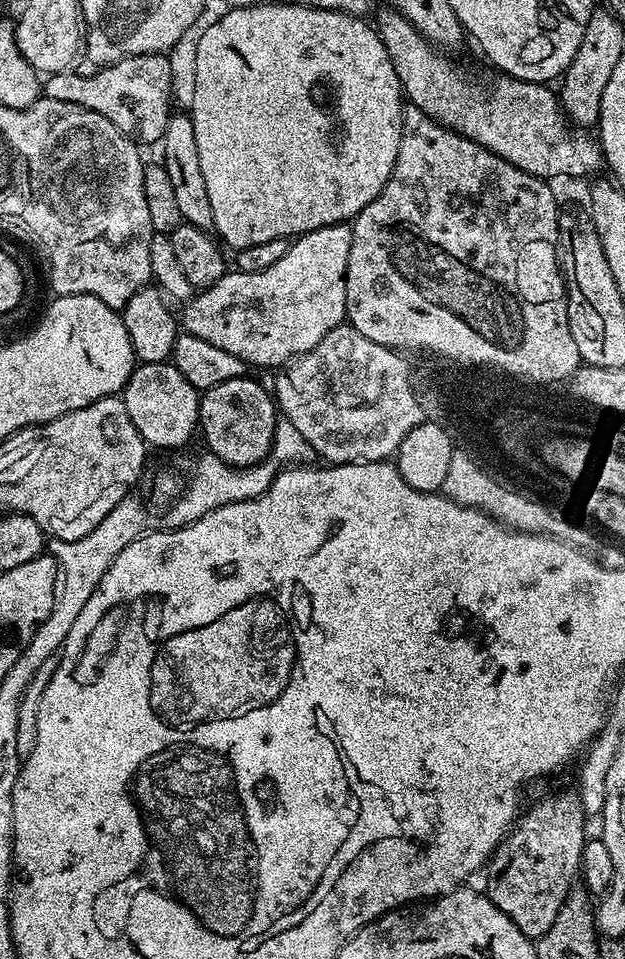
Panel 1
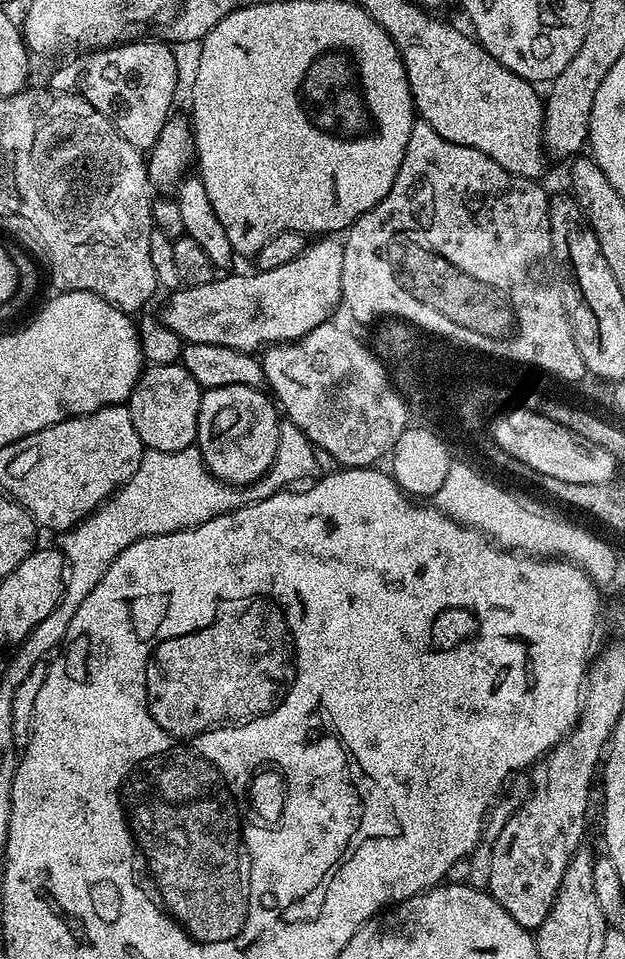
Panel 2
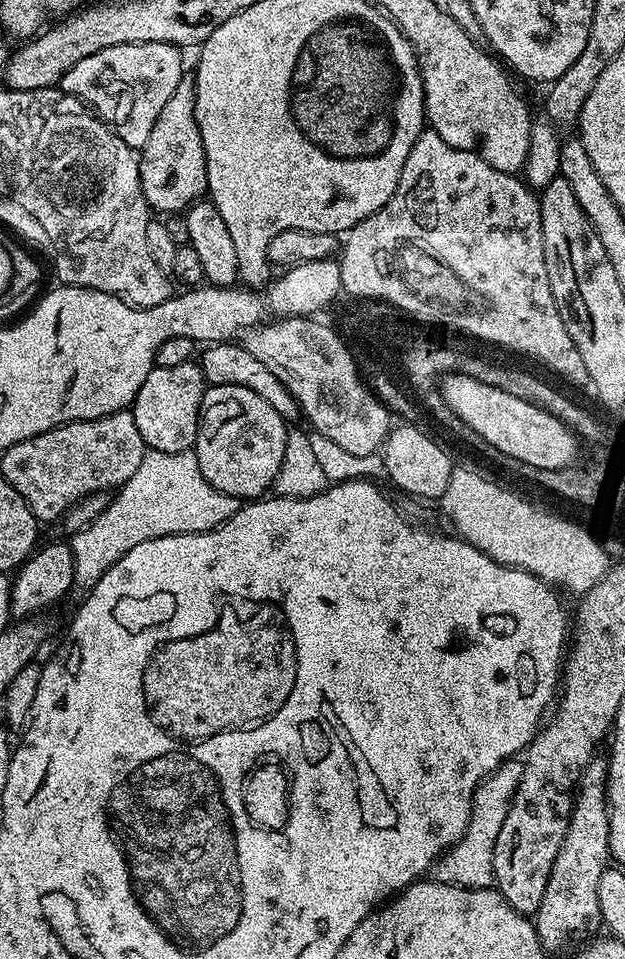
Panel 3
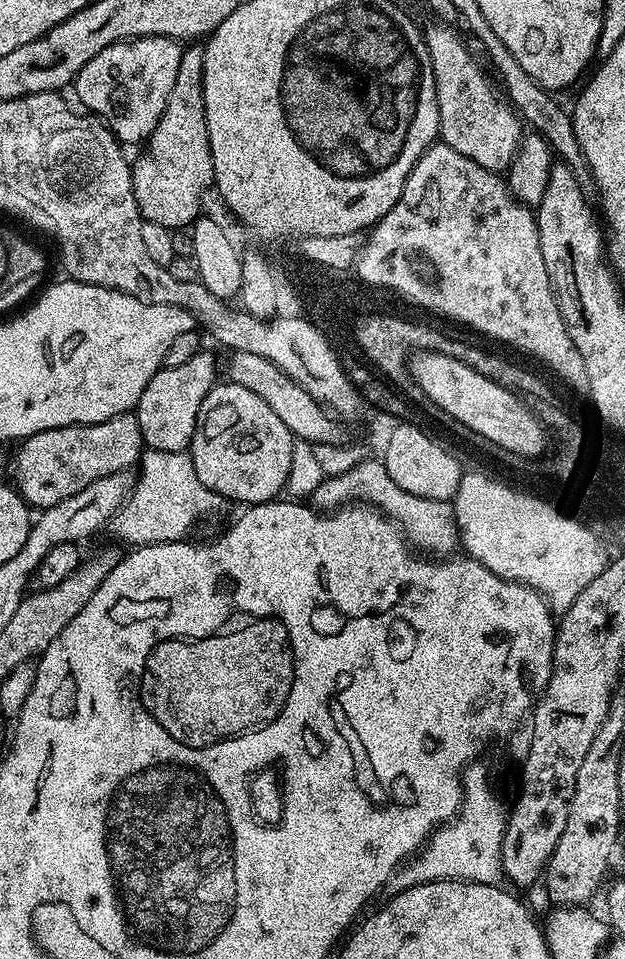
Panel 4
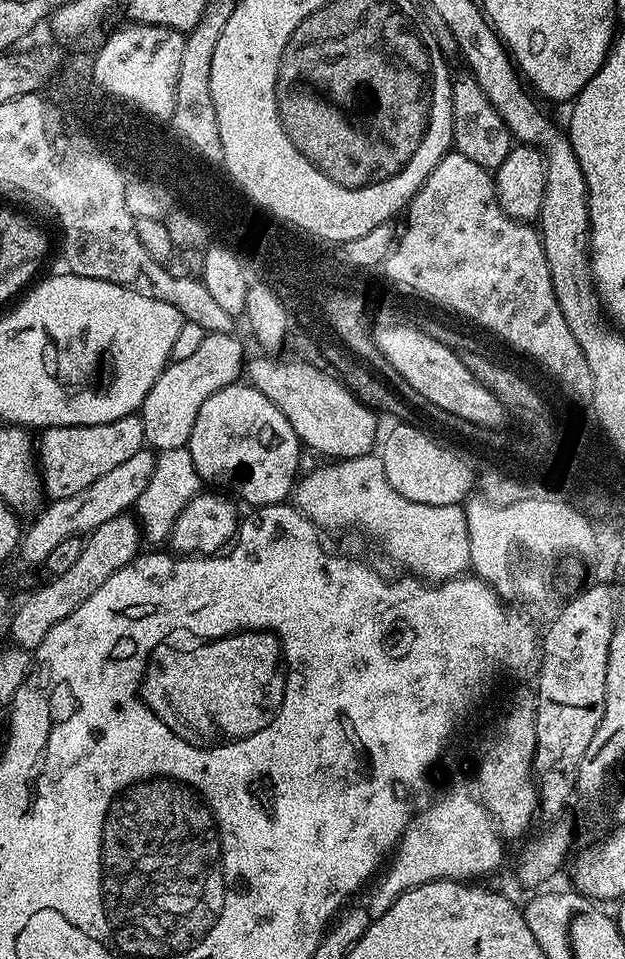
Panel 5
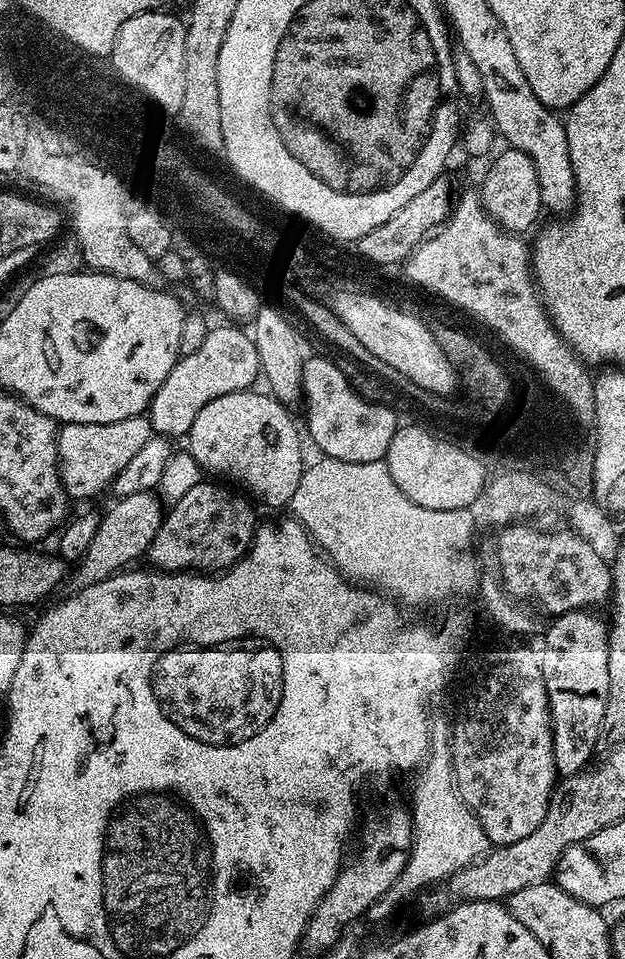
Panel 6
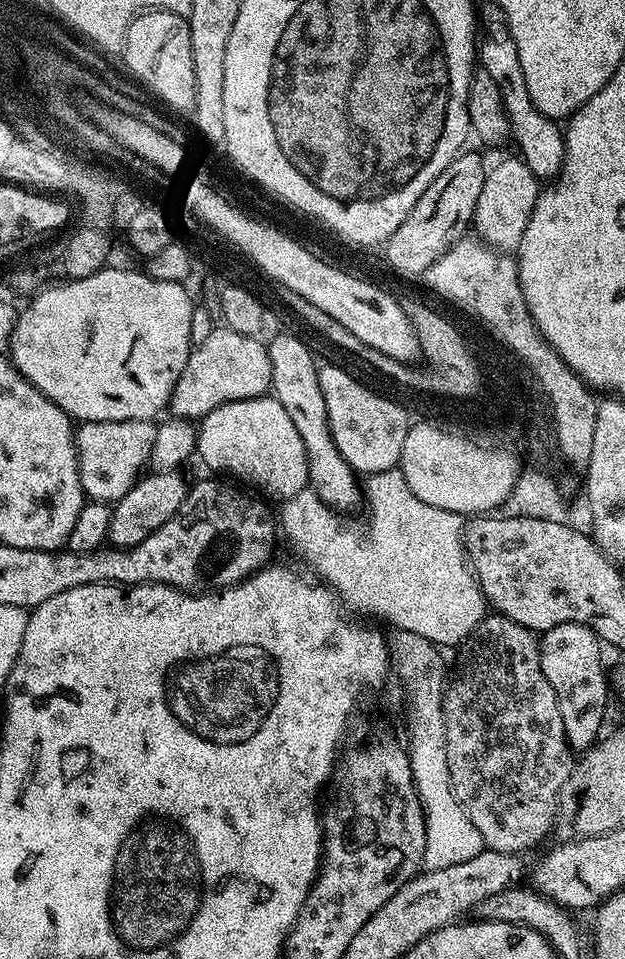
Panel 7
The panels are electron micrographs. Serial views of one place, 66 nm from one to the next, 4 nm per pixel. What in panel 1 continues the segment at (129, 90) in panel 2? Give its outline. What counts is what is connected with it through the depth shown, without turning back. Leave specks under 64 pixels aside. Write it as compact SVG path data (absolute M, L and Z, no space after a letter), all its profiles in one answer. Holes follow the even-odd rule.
M142 54L141 56L127 56L113 64L105 64L97 67L93 76L75 76L75 71L51 73L43 81L42 92L49 100L58 102L70 102L71 104L81 104L83 108L94 110L102 114L124 136L131 138L137 145L144 144L159 145L164 139L164 130L168 125L170 109L168 103L172 100L172 68L168 65L169 57L164 54Z

